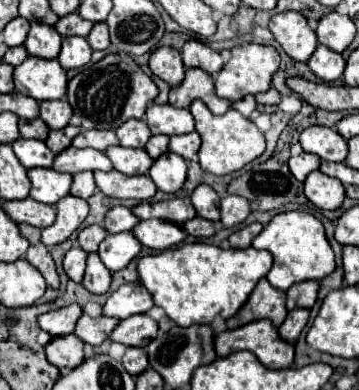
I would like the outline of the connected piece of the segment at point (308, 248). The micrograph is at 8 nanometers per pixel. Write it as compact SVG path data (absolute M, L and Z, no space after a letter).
M289 211L275 215L269 225L265 225L265 229L253 239L253 247L265 249L273 255L273 267L267 273L267 279L275 289L281 291L287 291L293 283L309 279L321 281L335 271L335 255L325 237L323 223L307 211Z

